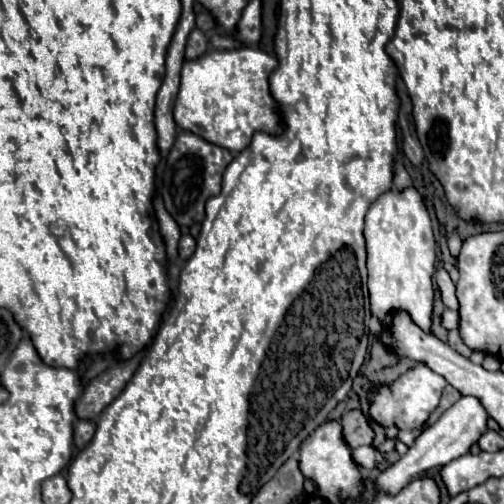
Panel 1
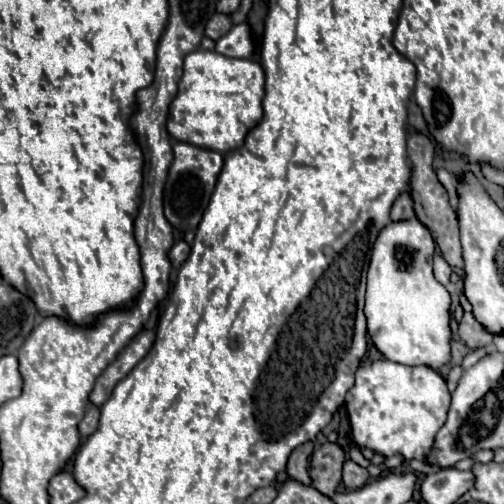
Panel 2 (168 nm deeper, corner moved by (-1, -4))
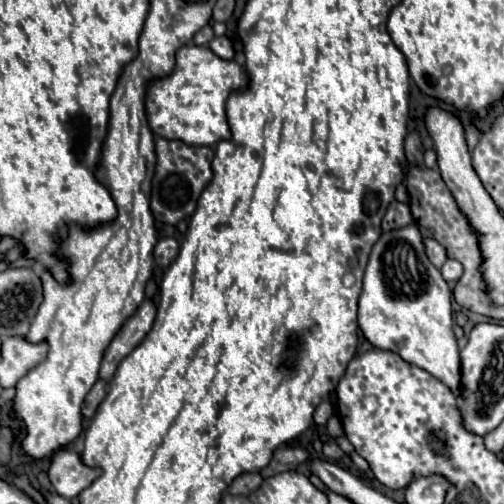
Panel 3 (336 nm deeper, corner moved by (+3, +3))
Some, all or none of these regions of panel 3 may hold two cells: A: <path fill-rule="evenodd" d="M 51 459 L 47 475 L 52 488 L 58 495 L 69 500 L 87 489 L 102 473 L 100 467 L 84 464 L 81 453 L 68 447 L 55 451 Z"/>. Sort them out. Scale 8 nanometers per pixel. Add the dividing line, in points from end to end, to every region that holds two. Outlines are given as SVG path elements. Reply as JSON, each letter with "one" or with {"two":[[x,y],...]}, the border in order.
{"A":"one"}

